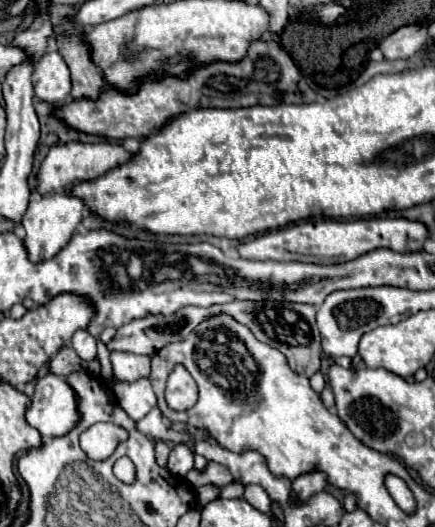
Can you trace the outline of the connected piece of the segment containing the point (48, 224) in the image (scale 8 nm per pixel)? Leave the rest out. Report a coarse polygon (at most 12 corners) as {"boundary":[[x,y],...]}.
{"boundary":[[69,191],[31,201],[23,217],[27,253],[59,253],[83,219]]}

